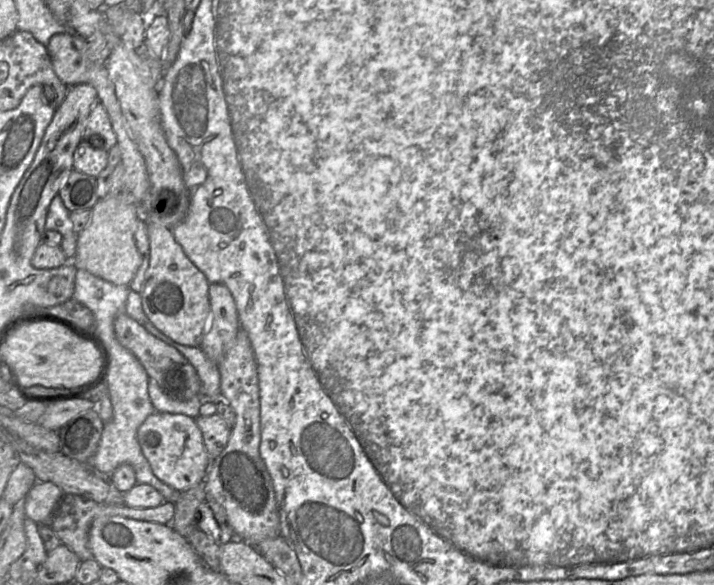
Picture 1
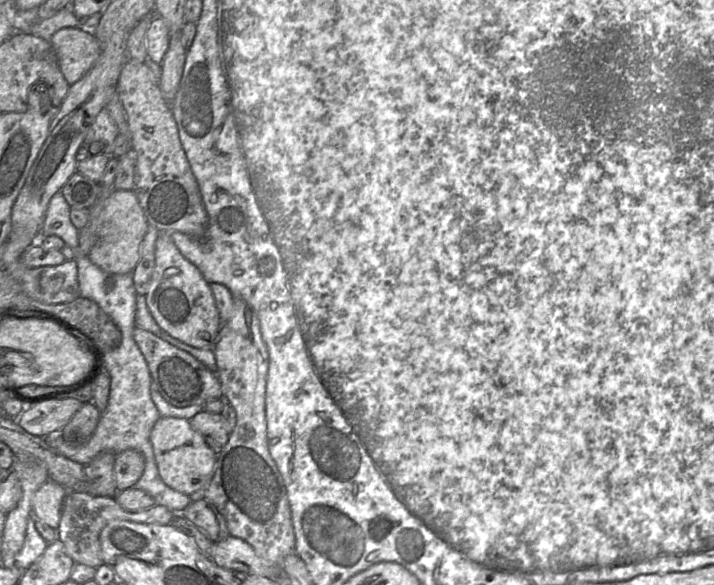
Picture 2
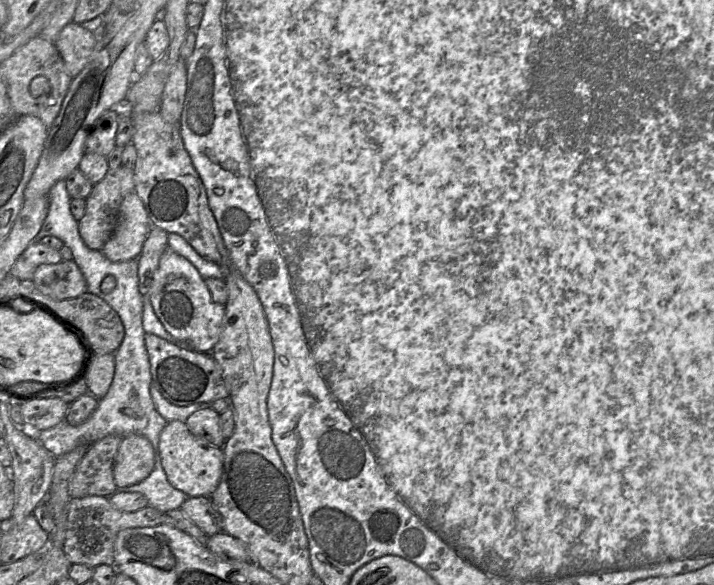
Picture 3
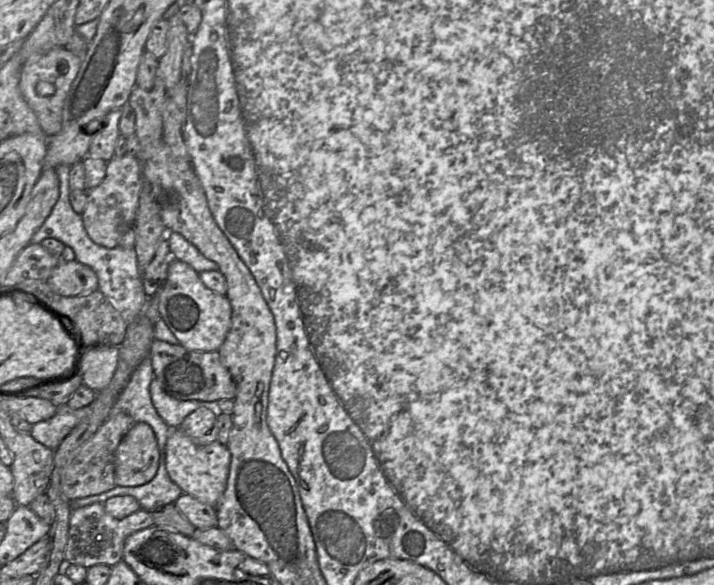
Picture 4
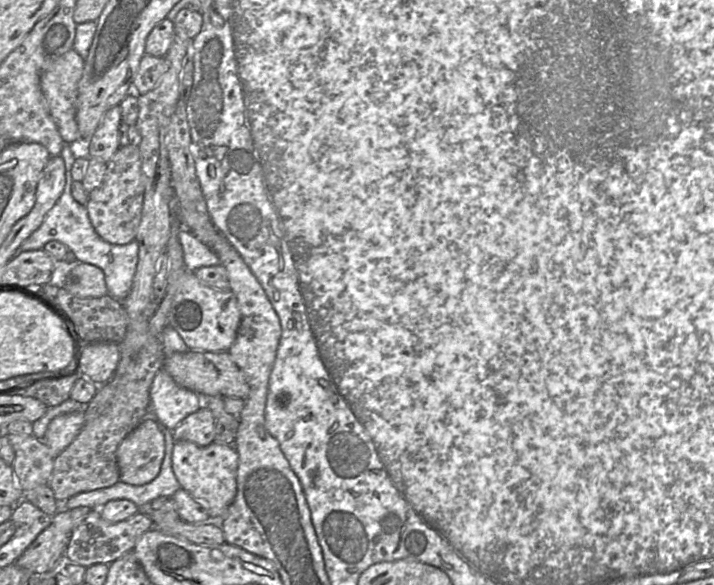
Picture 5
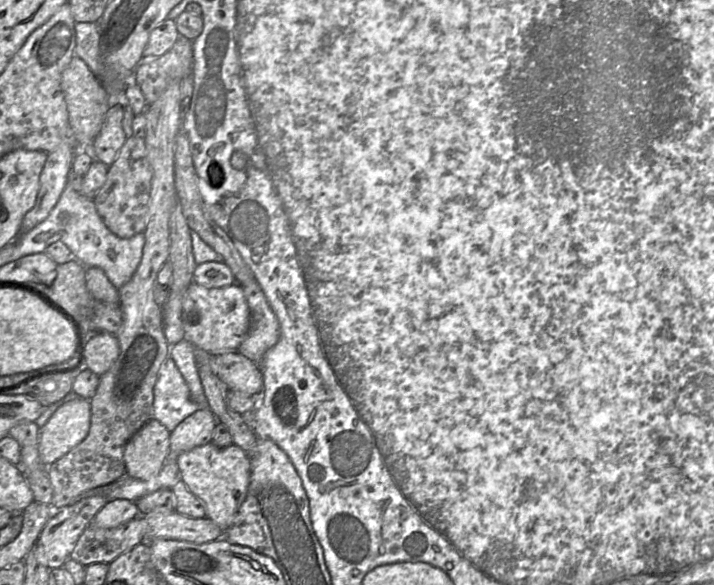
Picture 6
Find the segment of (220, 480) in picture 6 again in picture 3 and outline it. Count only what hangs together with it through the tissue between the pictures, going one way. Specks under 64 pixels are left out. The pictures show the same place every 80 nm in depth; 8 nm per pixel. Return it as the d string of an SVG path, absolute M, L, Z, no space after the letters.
M167 422L159 438L162 467L169 483L188 497L207 496L217 488L222 472L224 454L220 447L192 434L185 422Z

